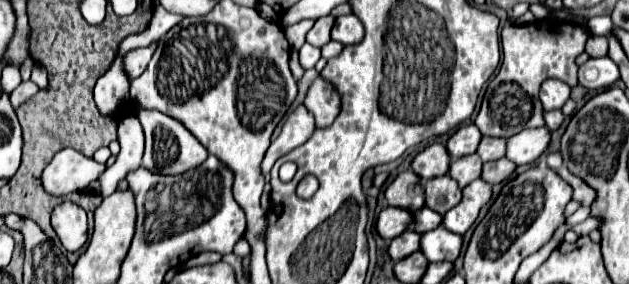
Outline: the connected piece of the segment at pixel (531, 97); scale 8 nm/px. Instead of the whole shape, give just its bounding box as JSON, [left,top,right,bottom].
[475,18,591,138]

